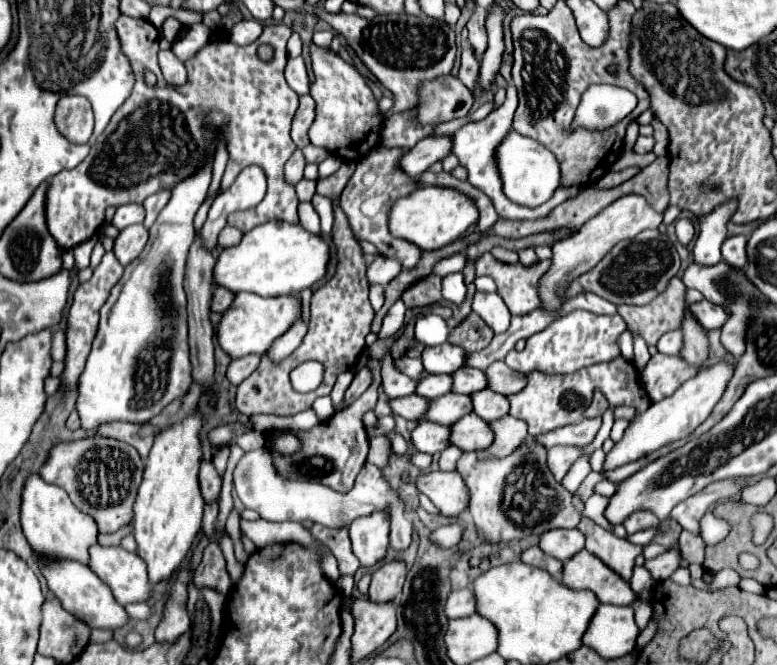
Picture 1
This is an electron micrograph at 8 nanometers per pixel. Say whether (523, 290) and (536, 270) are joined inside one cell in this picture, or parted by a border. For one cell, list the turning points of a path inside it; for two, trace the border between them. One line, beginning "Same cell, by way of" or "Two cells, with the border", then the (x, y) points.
Same cell, by way of (524, 278)

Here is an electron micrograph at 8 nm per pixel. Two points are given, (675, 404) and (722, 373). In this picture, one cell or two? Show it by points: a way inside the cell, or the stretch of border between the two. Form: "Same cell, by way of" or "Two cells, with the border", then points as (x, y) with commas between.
Same cell, by way of (688, 402)

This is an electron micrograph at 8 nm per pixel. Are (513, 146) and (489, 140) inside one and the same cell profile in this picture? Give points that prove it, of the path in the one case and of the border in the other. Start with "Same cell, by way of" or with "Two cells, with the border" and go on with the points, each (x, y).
Two cells, with the border (513, 130), (504, 137), (503, 142), (495, 150), (496, 167), (499, 168), (502, 191), (504, 191), (504, 195), (508, 196), (510, 201), (513, 201)

